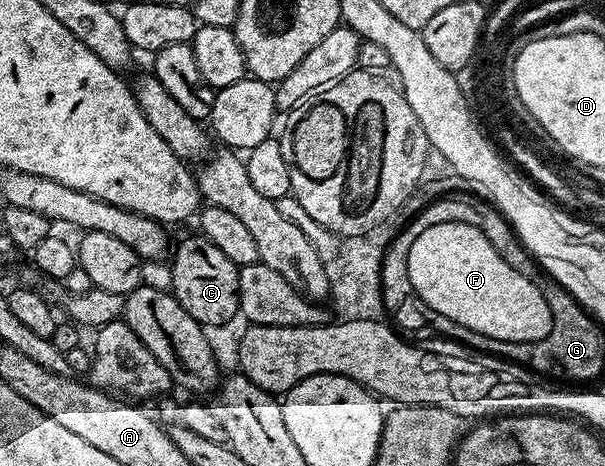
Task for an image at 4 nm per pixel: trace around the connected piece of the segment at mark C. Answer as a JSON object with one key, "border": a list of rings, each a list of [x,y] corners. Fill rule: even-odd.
{"border":[[[194,233],[179,243],[175,251],[175,260],[171,263],[171,284],[176,301],[204,328],[219,327],[230,321],[239,310],[239,267],[213,241],[201,233]]]}

